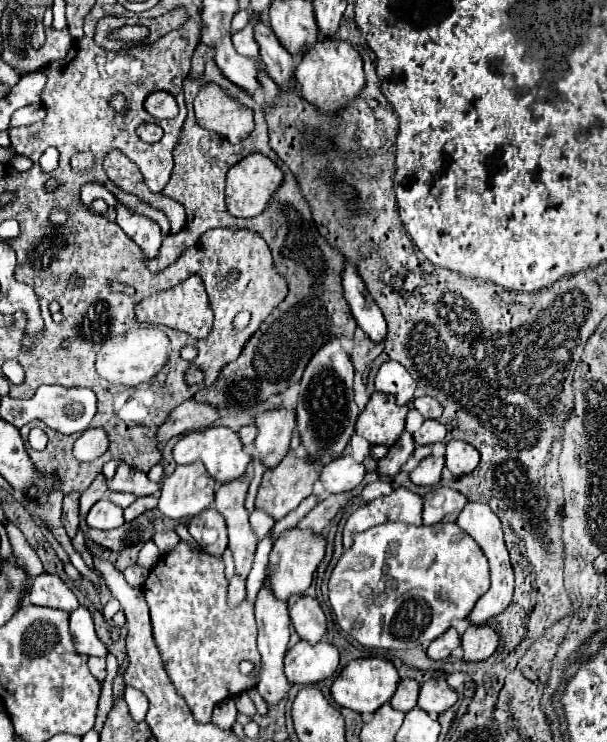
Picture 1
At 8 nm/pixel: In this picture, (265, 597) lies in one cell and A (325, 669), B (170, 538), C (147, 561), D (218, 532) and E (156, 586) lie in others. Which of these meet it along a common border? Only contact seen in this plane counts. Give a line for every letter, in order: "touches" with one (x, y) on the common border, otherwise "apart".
A: touches (283, 669)
B: apart
C: apart
D: apart
E: touches (257, 645)

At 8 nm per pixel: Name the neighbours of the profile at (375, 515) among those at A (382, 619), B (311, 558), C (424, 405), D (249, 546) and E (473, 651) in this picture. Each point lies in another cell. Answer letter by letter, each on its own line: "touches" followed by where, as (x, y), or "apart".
A: touches (380, 524)
B: apart
C: apart
D: apart
E: apart

